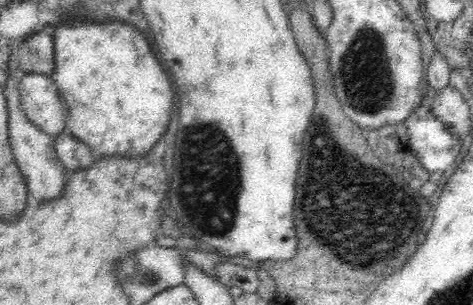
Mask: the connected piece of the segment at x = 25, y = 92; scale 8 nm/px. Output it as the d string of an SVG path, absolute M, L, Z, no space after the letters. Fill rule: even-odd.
M26 73L19 83L20 103L27 118L43 132L57 136L66 126L66 109L51 75Z

